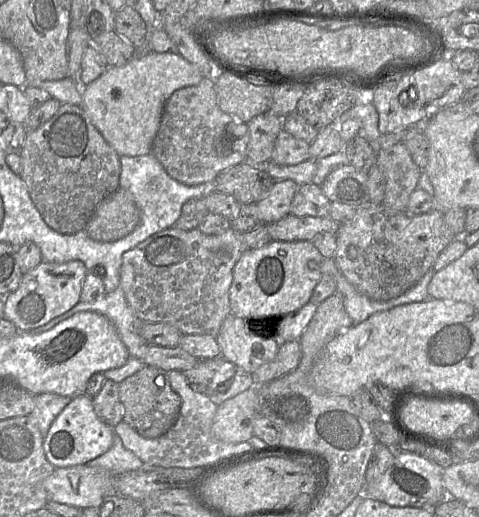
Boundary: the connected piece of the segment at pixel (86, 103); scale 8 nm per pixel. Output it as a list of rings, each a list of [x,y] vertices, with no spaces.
[[[151,51],[144,56],[134,56],[123,66],[110,66],[96,80],[82,86],[82,107],[92,124],[119,156],[141,156],[151,153],[158,131],[163,108],[168,98],[178,89],[195,86],[204,78],[199,68],[179,53]]]

